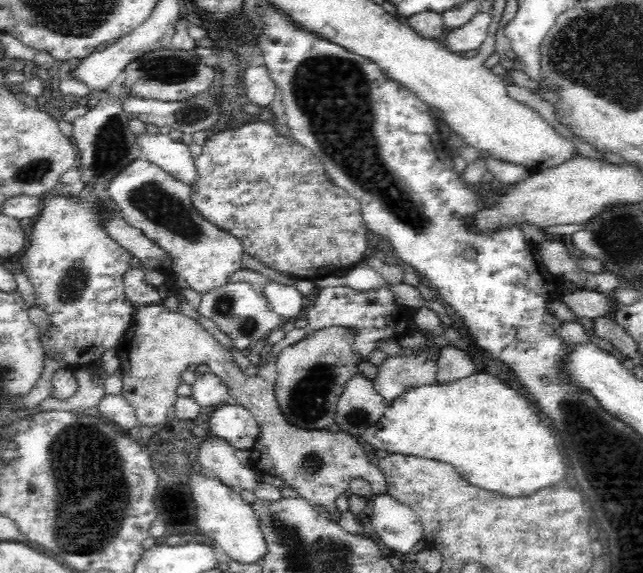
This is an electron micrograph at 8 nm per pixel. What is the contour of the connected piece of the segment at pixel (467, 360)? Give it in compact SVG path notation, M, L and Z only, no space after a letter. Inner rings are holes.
M451 345L441 347L437 363L438 382L450 382L466 378L468 375L478 372L476 360L468 352Z

